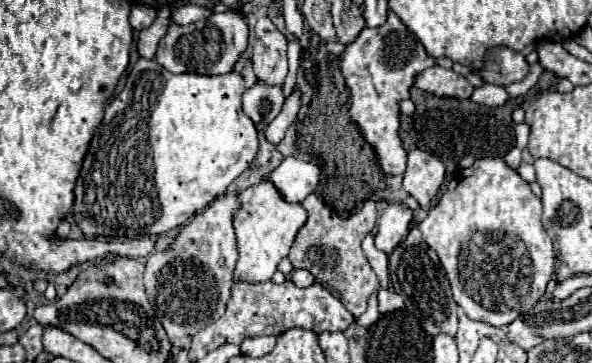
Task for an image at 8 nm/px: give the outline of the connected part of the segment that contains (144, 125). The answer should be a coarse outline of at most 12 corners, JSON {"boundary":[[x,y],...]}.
{"boundary":[[139,58],[75,184],[87,238],[185,226],[253,164],[243,76]]}

